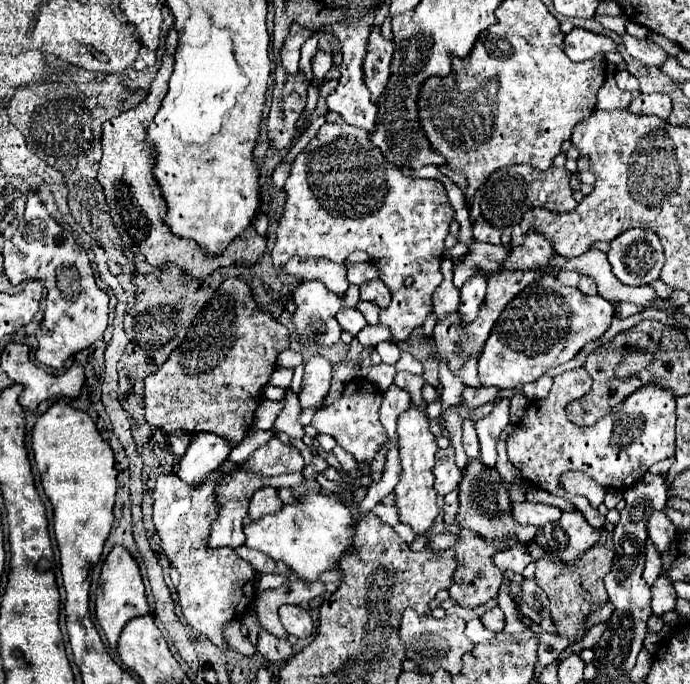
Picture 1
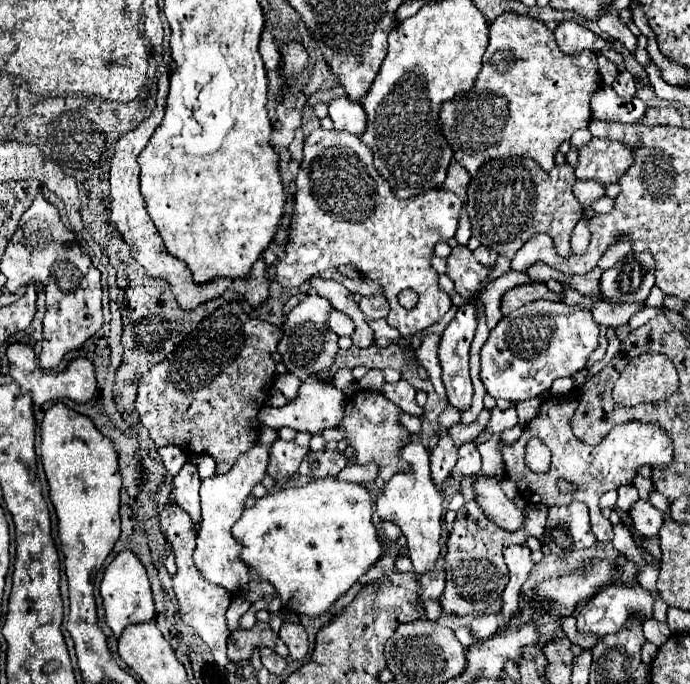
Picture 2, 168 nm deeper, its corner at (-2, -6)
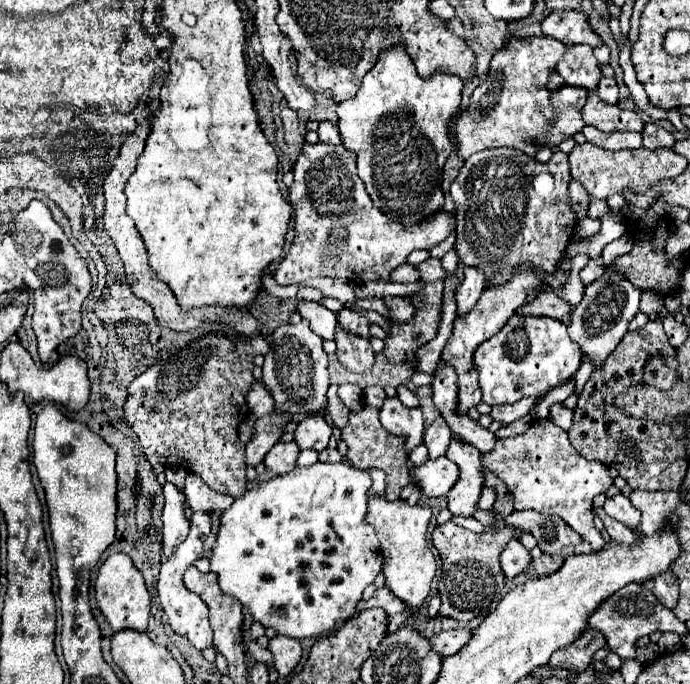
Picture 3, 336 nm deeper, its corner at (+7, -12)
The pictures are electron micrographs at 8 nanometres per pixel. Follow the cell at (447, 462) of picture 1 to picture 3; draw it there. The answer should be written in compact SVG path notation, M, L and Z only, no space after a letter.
M438 416L438 418L428 426L428 430L424 432L424 444L426 444L426 448L428 448L428 458L430 458L430 460L436 460L438 456L444 456L446 450L448 450L450 438L452 438L452 432L450 432L448 424L444 422L442 416Z

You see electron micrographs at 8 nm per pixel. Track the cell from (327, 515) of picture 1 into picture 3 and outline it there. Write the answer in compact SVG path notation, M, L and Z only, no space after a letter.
M316 462L308 468L296 468L288 476L276 476L268 482L260 482L256 488L246 490L244 496L236 498L234 504L224 512L222 524L218 530L218 538L214 544L214 554L210 560L210 570L218 574L218 584L224 592L234 596L236 600L242 602L242 606L254 616L256 622L262 622L266 628L276 628L278 634L290 636L290 638L308 638L308 636L320 636L328 634L334 630L338 624L348 620L354 614L356 602L362 598L362 592L368 584L372 584L380 572L382 566L382 552L380 552L380 542L378 536L374 534L374 528L366 524L366 514L368 514L368 488L372 486L372 478L366 470L358 470L348 462L338 462L338 464L322 464Z

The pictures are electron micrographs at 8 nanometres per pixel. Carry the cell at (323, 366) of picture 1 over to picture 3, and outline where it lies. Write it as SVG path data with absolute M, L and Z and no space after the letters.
M312 412L308 414L296 428L294 432L294 440L300 446L300 450L304 448L314 448L314 450L326 450L328 442L332 438L332 428L328 426L326 418L320 412Z

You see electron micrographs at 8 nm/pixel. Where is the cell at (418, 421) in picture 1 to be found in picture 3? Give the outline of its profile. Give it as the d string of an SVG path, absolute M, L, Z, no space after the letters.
M374 494L368 500L368 524L374 528L382 544L386 586L394 596L404 600L412 612L418 612L418 608L424 604L430 592L430 582L436 574L436 558L426 544L426 528L430 516L430 506L410 506L408 500L390 502L380 494Z

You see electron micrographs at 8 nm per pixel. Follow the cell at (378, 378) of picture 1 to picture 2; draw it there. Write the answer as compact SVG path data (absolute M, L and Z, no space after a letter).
M399 380L399 382L395 382L395 384L385 384L383 394L385 394L393 404L397 404L403 412L407 412L407 414L411 414L411 416L423 418L425 410L415 402L415 388L413 388L409 382Z

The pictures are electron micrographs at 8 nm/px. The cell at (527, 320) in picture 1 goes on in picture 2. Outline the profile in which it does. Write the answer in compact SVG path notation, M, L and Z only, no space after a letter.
M537 300L501 318L491 330L489 340L481 348L481 380L493 398L529 400L547 392L555 378L583 370L597 344L599 326L591 312L563 302Z

